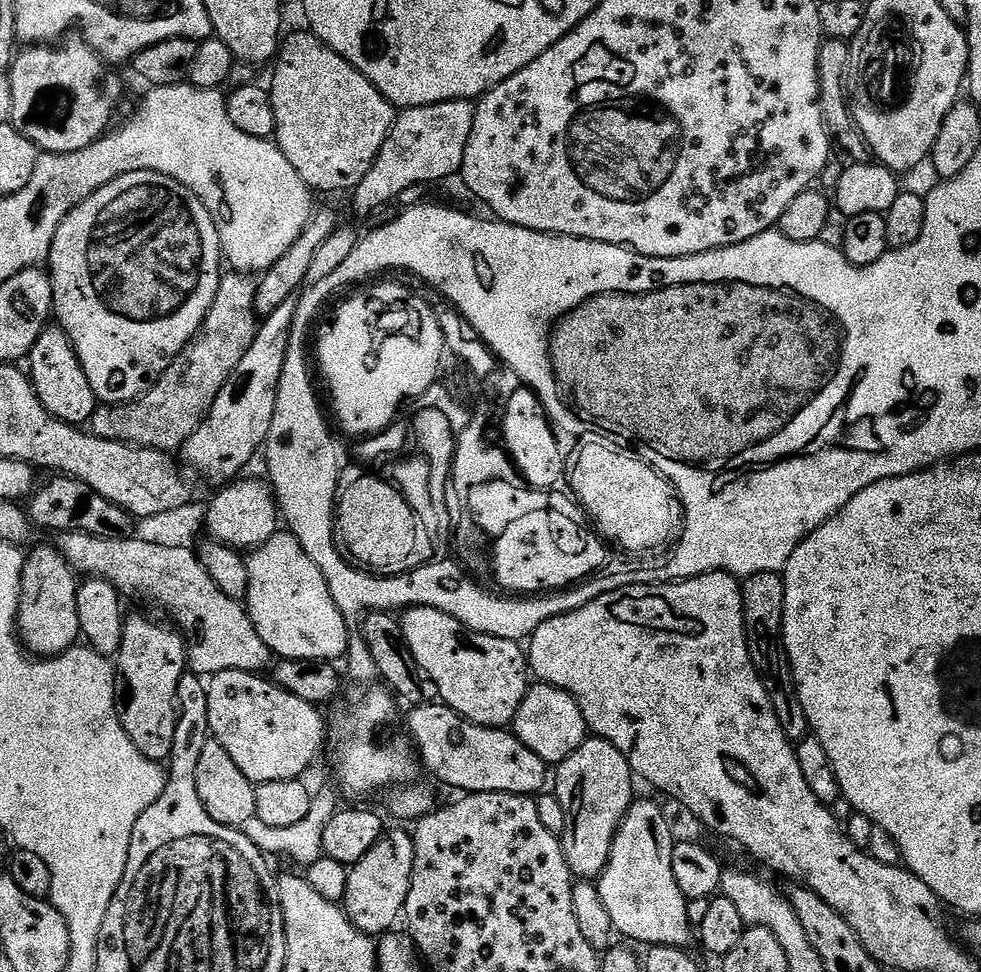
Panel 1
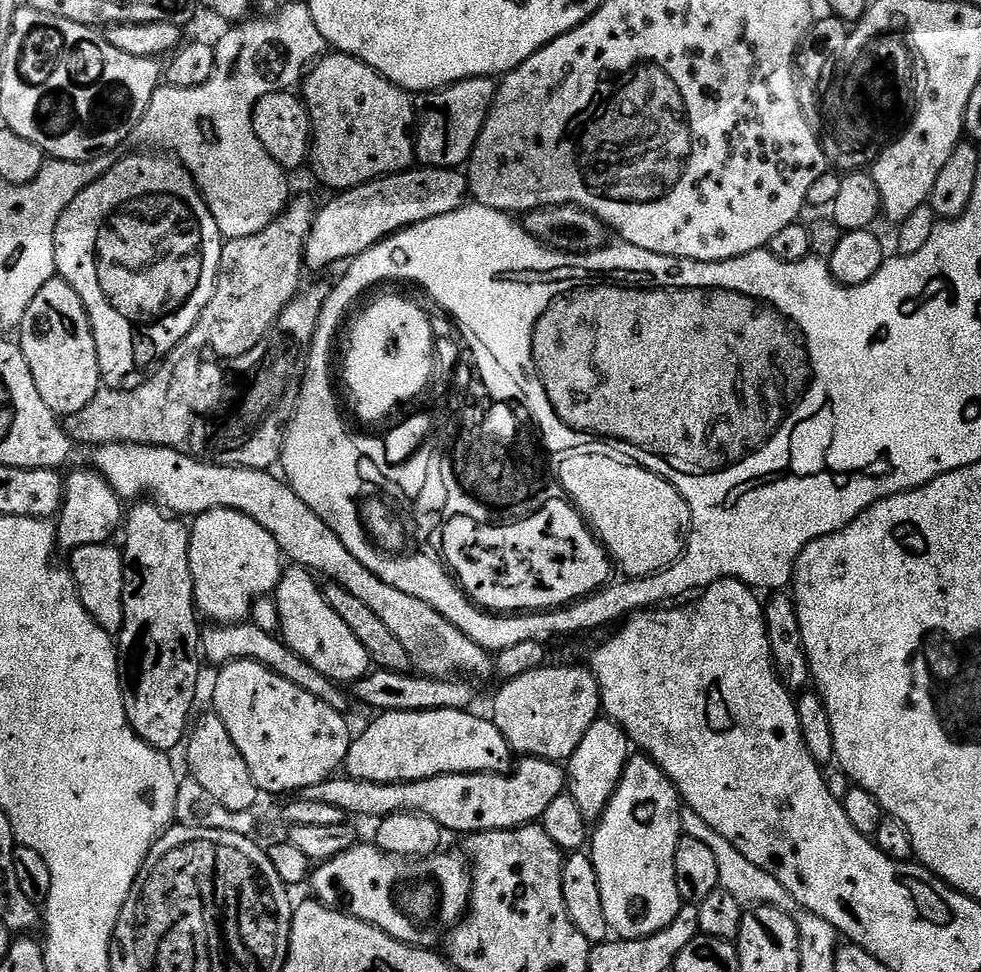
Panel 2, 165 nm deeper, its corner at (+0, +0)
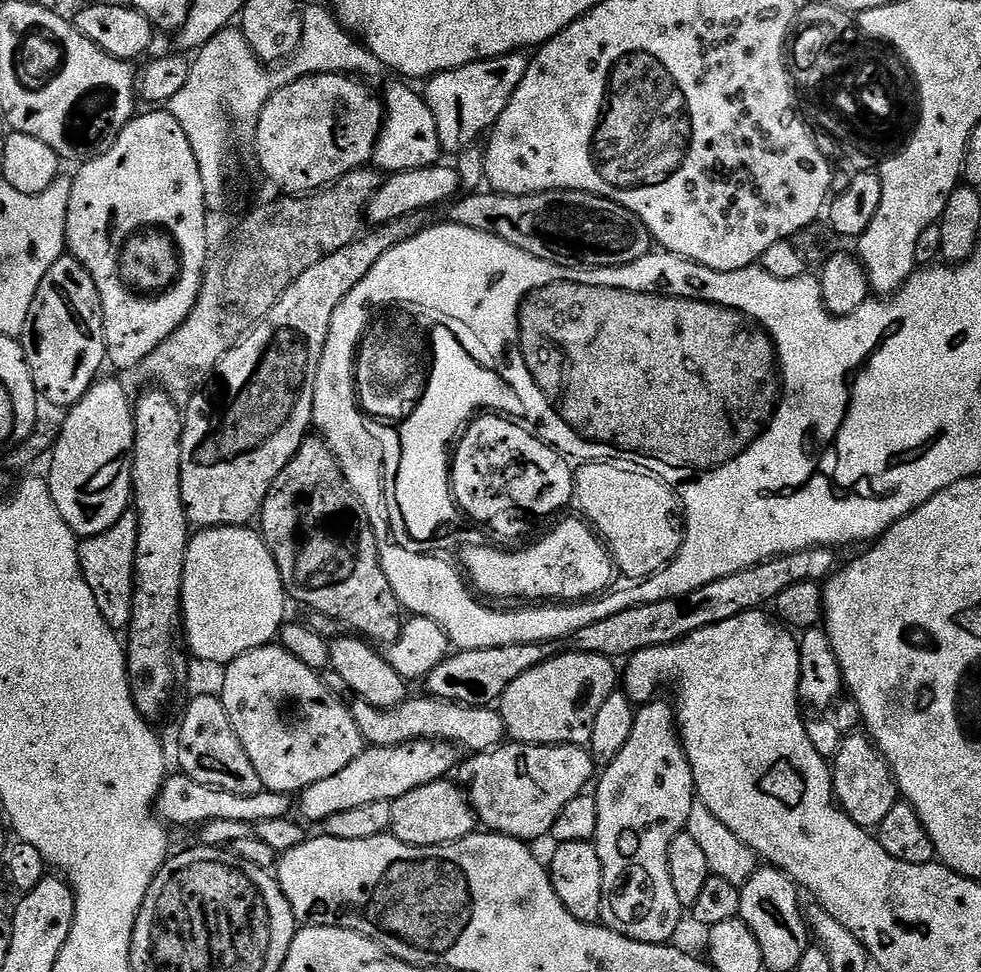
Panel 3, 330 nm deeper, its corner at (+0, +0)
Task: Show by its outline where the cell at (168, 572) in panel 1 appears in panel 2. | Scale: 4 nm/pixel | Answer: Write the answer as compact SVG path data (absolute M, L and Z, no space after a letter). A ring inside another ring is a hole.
M241 622L216 626L213 629L213 632L205 631L202 636L202 656L207 663L209 660L210 663L216 664L215 666L223 666L232 664L235 660L253 660L259 664L265 664L273 672L286 678L286 682L294 682L298 690L306 690L306 694L314 694L314 698L326 702L326 706L342 713L349 711L349 693L337 681L326 678L326 674L314 670L314 666L310 666L306 658L294 654L294 650L290 650L283 639L275 635L272 637L270 634L272 632L267 627L251 622Z

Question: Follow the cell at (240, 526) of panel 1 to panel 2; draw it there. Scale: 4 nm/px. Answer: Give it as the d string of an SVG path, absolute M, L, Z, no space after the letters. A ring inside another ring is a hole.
M229 508L204 512L191 521L188 557L197 609L220 626L247 621L254 600L275 593L282 575L278 542L254 518Z

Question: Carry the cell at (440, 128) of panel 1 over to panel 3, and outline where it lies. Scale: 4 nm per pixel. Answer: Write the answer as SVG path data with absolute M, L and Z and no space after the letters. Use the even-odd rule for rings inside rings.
M523 51L512 52L508 56L499 56L493 60L479 60L449 72L440 72L427 81L428 89L423 89L422 95L427 100L430 110L436 116L441 153L459 154L464 149L473 147L480 135L481 139L485 133L495 126L502 110L506 110L518 82L522 82L522 78L528 69L528 62L529 57Z

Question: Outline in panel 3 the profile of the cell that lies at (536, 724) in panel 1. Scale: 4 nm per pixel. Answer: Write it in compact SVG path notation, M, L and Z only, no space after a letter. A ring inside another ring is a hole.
M564 650L560 655L534 666L534 670L526 670L522 678L514 678L514 682L510 682L510 686L506 686L506 690L500 695L498 711L504 719L505 733L518 744L591 745L598 709L618 688L618 668L612 664L615 663L607 656Z

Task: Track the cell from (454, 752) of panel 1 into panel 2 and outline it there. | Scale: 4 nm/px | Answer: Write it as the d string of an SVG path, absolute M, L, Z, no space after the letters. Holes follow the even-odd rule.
M443 708L377 715L377 720L353 739L343 767L351 779L383 784L405 784L446 774L507 773L513 767L514 753L506 738L491 719L483 720L474 713L463 708Z

